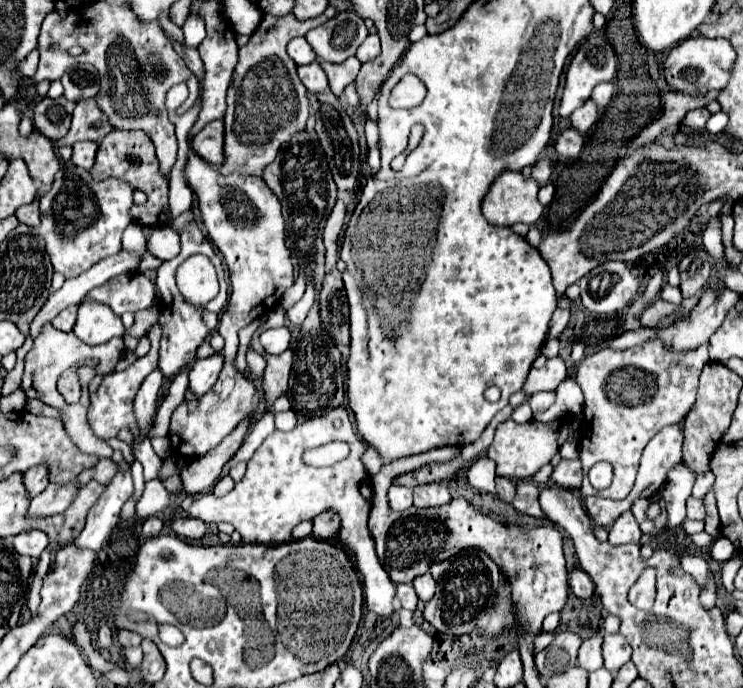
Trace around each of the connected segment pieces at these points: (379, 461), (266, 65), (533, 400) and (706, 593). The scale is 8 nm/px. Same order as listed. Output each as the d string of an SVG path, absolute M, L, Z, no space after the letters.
M369 447L363 455L363 463L365 463L365 469L369 471L369 475L375 475L379 471L379 467L383 465L383 457L379 455L379 451L375 447Z
M329 5L319 17L309 19L309 21L297 21L293 13L287 13L283 17L273 17L273 15L263 15L261 25L255 29L251 35L249 43L239 49L239 63L233 73L233 81L227 91L227 113L225 113L225 163L219 169L221 173L243 173L243 175L261 175L265 165L269 165L277 151L291 139L295 131L305 129L307 117L309 117L309 99L307 99L307 89L297 77L297 65L293 59L287 55L285 47L291 39L305 35L309 29L325 23L327 19L335 17L339 11Z
M547 391L545 393L535 393L535 395L529 397L529 405L531 405L535 415L547 411L553 401L555 401L555 393L547 393Z
M709 571L709 581L705 585L705 589L701 589L701 605L705 609L711 609L715 605L715 577L713 577L713 571Z

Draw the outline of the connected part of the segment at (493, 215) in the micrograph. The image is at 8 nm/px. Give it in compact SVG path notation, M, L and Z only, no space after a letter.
M503 171L483 197L483 215L493 225L533 225L543 213L537 191L539 185L533 183L533 177L525 177L517 171Z

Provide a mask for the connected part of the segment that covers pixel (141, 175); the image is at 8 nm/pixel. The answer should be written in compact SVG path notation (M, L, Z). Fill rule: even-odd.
M111 131L99 145L97 159L95 159L95 165L91 169L91 175L97 181L107 179L107 177L117 177L117 179L123 179L125 183L131 183L131 187L147 193L147 203L141 205L141 207L135 207L131 211L133 219L139 225L155 227L163 221L163 215L165 215L165 223L167 223L167 215L169 215L167 191L169 191L169 185L165 183L165 179L161 179L161 175L157 171L155 147L143 131Z

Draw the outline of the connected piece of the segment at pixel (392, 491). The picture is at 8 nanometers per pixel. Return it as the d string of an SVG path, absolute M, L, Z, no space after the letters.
M391 485L389 487L389 505L393 511L405 511L413 505L413 495L409 487L401 485Z

